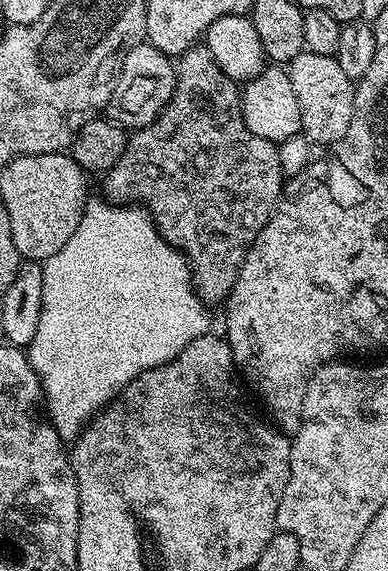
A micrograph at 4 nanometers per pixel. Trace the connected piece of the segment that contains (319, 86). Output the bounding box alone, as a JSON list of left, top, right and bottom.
[287,51,355,147]

